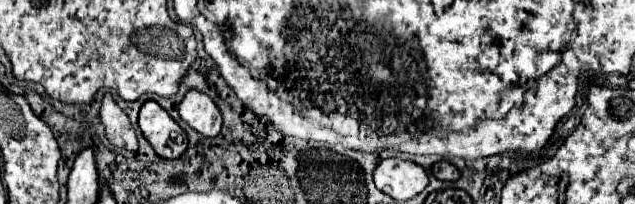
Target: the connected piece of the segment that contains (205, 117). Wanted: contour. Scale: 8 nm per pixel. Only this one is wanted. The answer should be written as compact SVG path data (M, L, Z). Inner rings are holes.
M191 90L185 94L183 102L179 104L179 114L187 126L207 138L213 138L221 132L223 120L219 108L207 94L199 90Z

